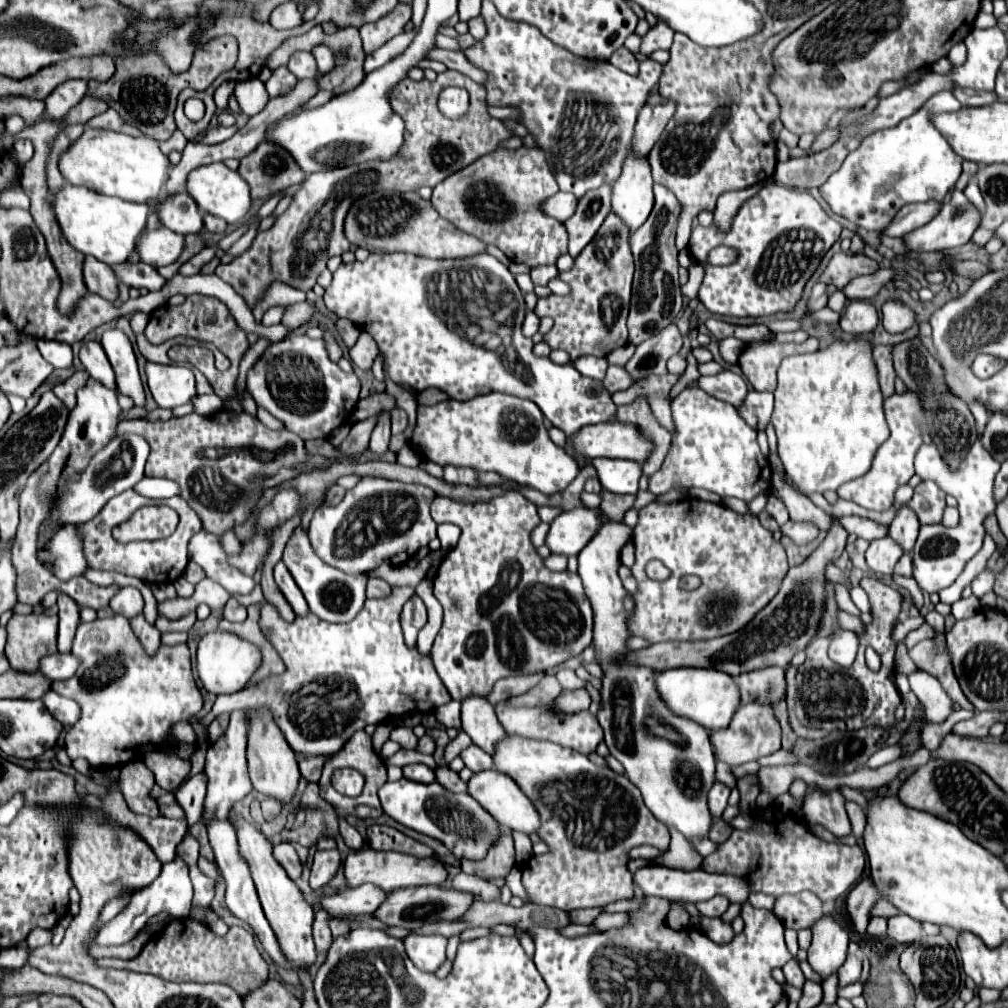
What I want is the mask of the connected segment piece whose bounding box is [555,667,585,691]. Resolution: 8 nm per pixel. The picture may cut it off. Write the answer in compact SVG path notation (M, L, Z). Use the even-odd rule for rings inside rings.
M563 667L563 669L559 669L559 673L557 673L555 677L561 681L563 689L567 689L567 691L573 691L573 689L581 689L581 687L585 687L585 681L579 679L579 677L575 675L573 669Z

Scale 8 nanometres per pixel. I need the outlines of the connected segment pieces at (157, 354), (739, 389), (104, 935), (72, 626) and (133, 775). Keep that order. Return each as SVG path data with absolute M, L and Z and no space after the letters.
M139 335L137 345L139 345L139 351L145 359L155 361L155 363L171 363L171 359L167 357L167 351L173 345L173 341L165 341L163 345L151 345L151 343L147 343L145 335Z
M721 371L713 377L699 377L697 387L731 405L739 405L749 391L745 379L733 371Z
M177 859L175 863L167 863L163 865L163 871L161 875L145 889L137 891L129 905L119 913L115 915L115 919L111 919L111 923L105 923L105 927L99 931L99 937L97 937L97 945L99 947L107 947L107 945L123 945L127 943L129 939L133 939L133 935L147 925L147 921L157 915L157 913L169 913L173 917L187 917L189 911L191 911L191 899L193 899L193 887L191 887L191 879L189 879L189 867Z
M59 595L59 635L57 635L57 649L61 653L69 653L73 645L73 637L79 625L79 605L69 595Z
M131 761L121 767L119 786L131 811L159 817L158 802L150 796L154 785L154 775L143 761Z

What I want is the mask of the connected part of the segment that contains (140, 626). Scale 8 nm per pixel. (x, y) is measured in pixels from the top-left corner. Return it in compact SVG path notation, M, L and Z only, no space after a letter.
M137 615L137 617L131 619L131 629L135 631L135 635L139 635L139 639L141 639L141 643L143 643L143 649L145 649L149 655L155 655L155 651L157 651L159 645L161 645L161 641L159 641L161 633L159 633L153 625L149 625L143 615Z

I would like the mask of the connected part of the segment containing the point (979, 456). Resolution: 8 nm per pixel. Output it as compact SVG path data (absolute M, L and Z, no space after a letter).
M977 439L977 443L971 447L971 451L967 453L967 457L963 459L961 467L957 471L951 471L943 457L939 455L937 447L931 445L921 445L917 455L915 455L915 473L923 479L923 481L935 481L945 493L953 495L959 503L959 513L961 513L961 521L957 527L949 529L943 525L925 525L919 531L917 543L913 547L913 577L917 581L917 585L921 587L921 591L927 593L937 593L945 587L949 587L963 571L965 563L981 549L983 539L985 539L985 527L983 527L983 519L995 511L995 501L993 501L993 481L995 475L999 471L999 463L991 457L991 453L981 445L981 441Z

